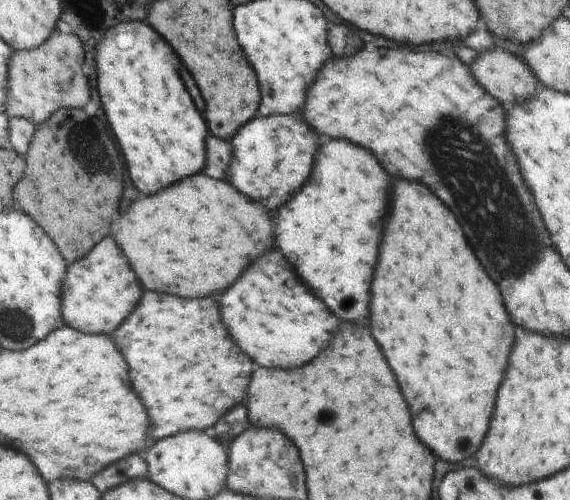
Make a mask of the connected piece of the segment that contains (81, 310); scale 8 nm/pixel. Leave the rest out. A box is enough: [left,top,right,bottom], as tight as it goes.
[62,234,144,336]

